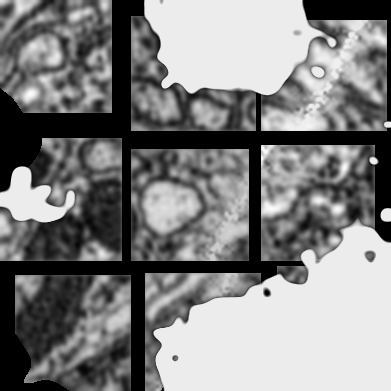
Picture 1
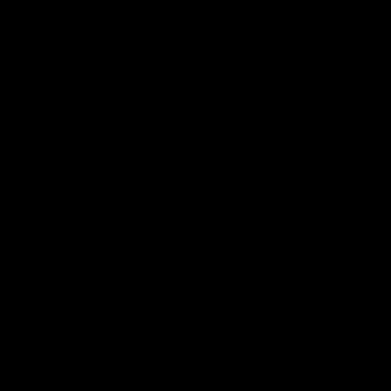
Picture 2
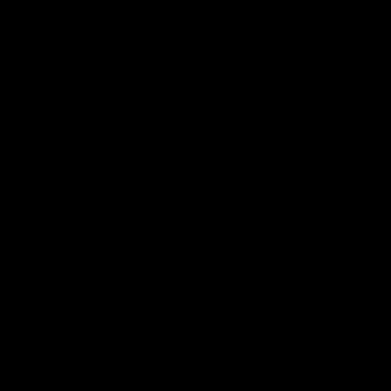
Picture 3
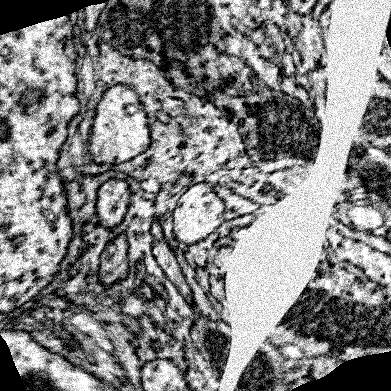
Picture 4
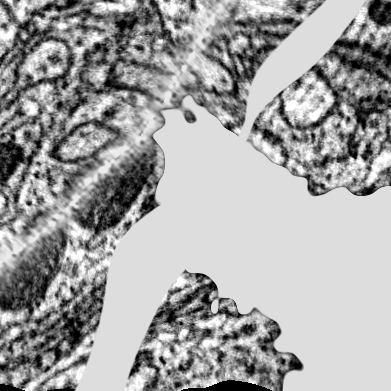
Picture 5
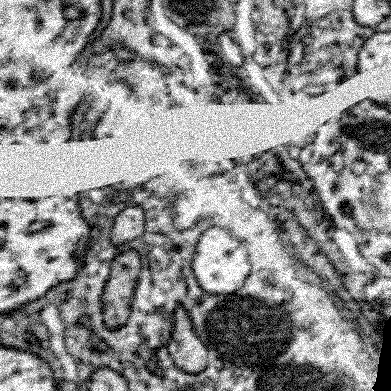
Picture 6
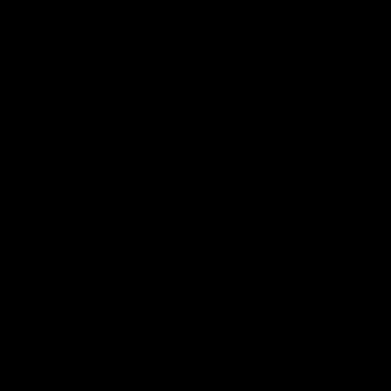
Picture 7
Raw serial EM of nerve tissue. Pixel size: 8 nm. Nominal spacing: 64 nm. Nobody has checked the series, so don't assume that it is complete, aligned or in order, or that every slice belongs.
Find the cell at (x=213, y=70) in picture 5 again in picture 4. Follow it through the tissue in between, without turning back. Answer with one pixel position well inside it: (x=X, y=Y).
(x=113, y=199)

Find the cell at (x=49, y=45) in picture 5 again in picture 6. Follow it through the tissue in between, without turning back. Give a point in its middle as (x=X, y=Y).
(x=110, y=389)

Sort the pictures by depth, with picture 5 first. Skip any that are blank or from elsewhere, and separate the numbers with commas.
5, 6, 1, 4

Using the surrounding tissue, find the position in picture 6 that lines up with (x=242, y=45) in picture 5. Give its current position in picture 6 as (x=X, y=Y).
(x=97, y=197)

